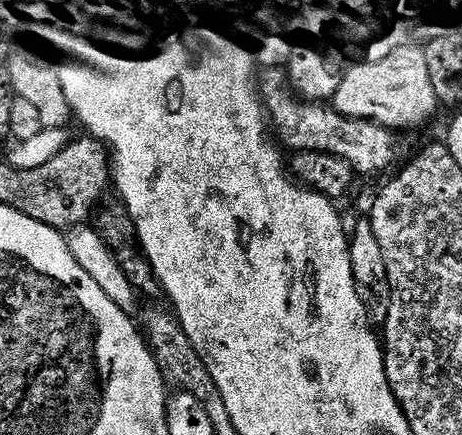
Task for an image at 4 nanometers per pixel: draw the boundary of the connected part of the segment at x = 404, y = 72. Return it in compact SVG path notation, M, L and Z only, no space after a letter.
M422 46L393 49L381 61L355 61L339 76L333 106L354 119L373 119L383 127L419 127L437 110Z

